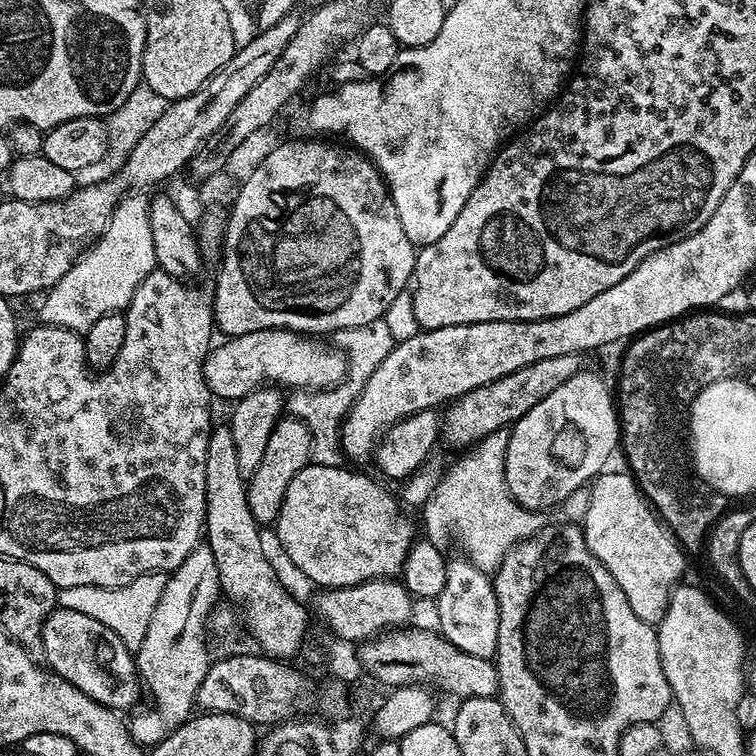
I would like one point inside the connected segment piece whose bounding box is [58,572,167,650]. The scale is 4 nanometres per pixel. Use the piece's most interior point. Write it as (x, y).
(126, 611)

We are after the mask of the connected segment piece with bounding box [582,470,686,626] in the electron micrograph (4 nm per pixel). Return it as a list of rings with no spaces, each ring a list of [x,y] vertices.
[[[605,471],[591,485],[590,510],[582,521],[584,541],[594,558],[614,574],[634,614],[656,626],[666,614],[673,588],[681,583],[686,552],[650,507],[640,485],[624,472]]]

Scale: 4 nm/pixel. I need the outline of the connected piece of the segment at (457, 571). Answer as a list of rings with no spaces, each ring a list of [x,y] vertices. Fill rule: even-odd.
[[[467,558],[449,559],[446,586],[442,586],[442,594],[436,597],[434,607],[436,607],[436,620],[440,623],[439,635],[449,640],[459,652],[474,654],[474,658],[486,658],[487,660],[495,657],[498,646],[498,602],[488,574],[480,570],[478,566],[474,566]]]

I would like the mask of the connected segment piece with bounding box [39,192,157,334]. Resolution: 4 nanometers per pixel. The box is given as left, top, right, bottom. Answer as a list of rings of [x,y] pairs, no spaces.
[[[140,192],[125,195],[117,204],[99,238],[49,289],[40,308],[39,321],[81,334],[108,313],[125,311],[135,290],[157,267],[149,222],[149,199]]]

